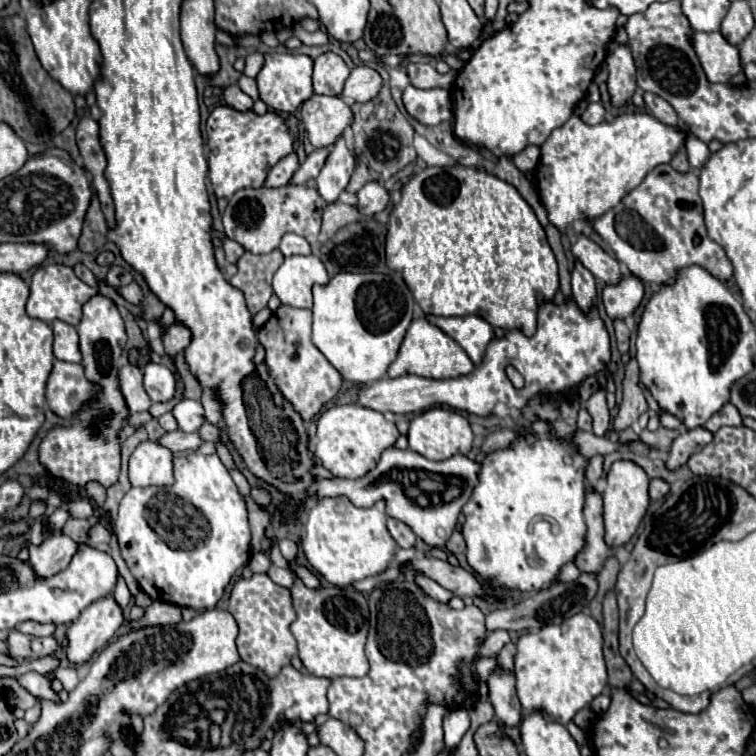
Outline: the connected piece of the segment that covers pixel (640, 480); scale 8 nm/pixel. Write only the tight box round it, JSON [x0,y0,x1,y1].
[603,460,649,548]

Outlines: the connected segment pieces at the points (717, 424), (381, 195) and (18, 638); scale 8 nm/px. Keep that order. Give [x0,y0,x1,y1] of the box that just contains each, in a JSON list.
[[705,404,741,432],[357,182,389,216],[7,630,57,660]]

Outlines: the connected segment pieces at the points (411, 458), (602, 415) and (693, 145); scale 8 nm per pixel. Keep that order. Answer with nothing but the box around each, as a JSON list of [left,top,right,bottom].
[[307,446,477,548],[583,386,609,436],[687,136,709,170]]

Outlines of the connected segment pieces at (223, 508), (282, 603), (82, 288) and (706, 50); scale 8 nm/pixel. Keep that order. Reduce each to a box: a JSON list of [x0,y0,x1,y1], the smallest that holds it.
[[115,454,251,610],[227,574,297,676],[27,264,99,326],[693,32,743,84]]

